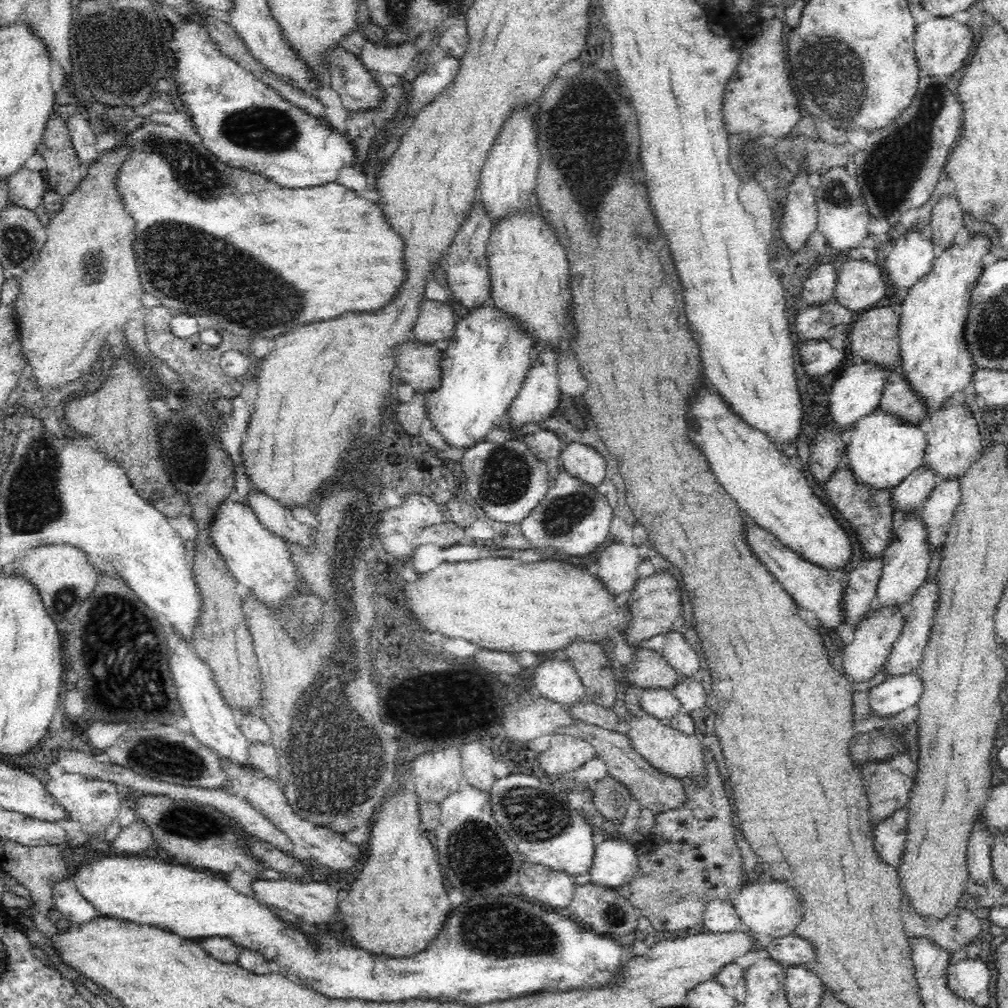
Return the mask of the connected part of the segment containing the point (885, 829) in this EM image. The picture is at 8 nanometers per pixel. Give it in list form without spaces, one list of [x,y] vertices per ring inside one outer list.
[[[904,803],[874,826],[874,846],[886,864],[897,866],[902,858],[908,836],[908,806]]]

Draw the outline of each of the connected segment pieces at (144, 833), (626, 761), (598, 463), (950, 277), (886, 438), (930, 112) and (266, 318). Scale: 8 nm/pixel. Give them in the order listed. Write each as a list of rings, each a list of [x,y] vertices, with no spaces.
[[[136,819],[132,824],[122,828],[119,834],[110,842],[110,851],[116,854],[138,854],[154,844],[150,827]]]
[[[574,719],[567,725],[554,727],[553,732],[554,734],[558,732],[571,732],[572,735],[582,737],[586,741],[591,742],[596,749],[597,756],[608,767],[611,777],[628,789],[632,799],[636,800],[641,808],[648,808],[652,812],[660,814],[680,808],[688,800],[685,790],[686,781],[682,778],[665,774],[660,769],[646,762],[644,757],[636,752],[626,734],[622,734],[622,732],[618,732],[616,729],[602,728],[578,719]]]
[[[569,442],[559,452],[558,457],[568,473],[597,486],[606,480],[607,462],[597,448],[581,442]]]
[[[976,232],[976,234],[970,234],[968,242],[966,244],[956,244],[954,241],[950,243],[944,250],[938,251],[938,255],[933,258],[933,263],[931,269],[925,274],[922,275],[916,282],[913,282],[913,285],[908,288],[908,295],[905,298],[902,306],[900,307],[900,328],[899,328],[899,347],[900,347],[900,372],[906,375],[906,379],[912,382],[912,387],[918,391],[918,395],[926,401],[926,407],[928,407],[928,412],[936,410],[941,402],[944,402],[945,398],[948,398],[950,395],[959,395],[962,392],[963,388],[966,388],[970,383],[973,382],[973,374],[977,369],[974,364],[974,359],[972,358],[972,353],[968,350],[968,343],[966,343],[966,320],[968,318],[968,312],[971,309],[971,299],[974,288],[976,288],[976,282],[984,270],[984,264],[982,264],[982,258],[990,252],[992,248],[992,236],[988,232]]]
[[[876,407],[854,424],[850,442],[847,444],[846,460],[852,467],[856,479],[872,487],[893,489],[902,482],[917,466],[924,463],[927,436],[921,424],[910,423],[902,415],[888,413]]]
[[[920,76],[909,105],[886,126],[867,131],[866,146],[854,154],[858,168],[855,176],[872,218],[888,220],[894,226],[904,212],[930,200],[961,134],[962,113],[945,79]]]
[[[144,119],[144,121],[143,121],[143,123],[141,123],[141,124],[139,124],[139,125],[138,125],[138,126],[137,126],[137,127],[136,127],[136,128],[135,128],[135,131],[134,131],[134,132],[131,132],[131,133],[129,133],[129,132],[125,132],[125,131],[124,131],[124,125],[118,125],[118,126],[117,126],[117,129],[116,129],[116,130],[114,130],[114,131],[115,131],[115,132],[124,132],[124,136],[123,136],[123,138],[122,138],[122,141],[121,141],[121,142],[118,142],[118,144],[116,144],[116,145],[115,145],[115,146],[116,146],[116,147],[117,147],[117,146],[118,146],[118,145],[119,145],[119,144],[120,144],[120,143],[123,143],[123,142],[124,142],[124,141],[134,141],[134,143],[136,143],[136,148],[137,148],[137,150],[136,150],[136,151],[135,151],[135,152],[134,152],[134,153],[133,153],[133,156],[132,156],[132,157],[131,157],[131,158],[129,158],[129,160],[128,160],[128,161],[127,161],[127,162],[126,162],[126,163],[125,163],[125,166],[124,166],[124,167],[123,167],[123,170],[122,170],[122,171],[121,171],[121,174],[120,174],[120,177],[118,177],[118,178],[119,178],[119,192],[121,192],[121,194],[123,194],[123,196],[122,196],[122,197],[124,197],[124,203],[126,203],[126,209],[128,209],[128,211],[130,211],[130,213],[132,213],[132,216],[134,216],[134,218],[136,218],[136,220],[138,220],[138,222],[140,222],[140,230],[138,230],[138,232],[142,232],[142,234],[152,234],[152,236],[138,236],[138,238],[136,238],[136,252],[138,252],[138,258],[140,258],[140,272],[142,272],[142,274],[140,274],[140,280],[141,280],[141,281],[142,281],[142,282],[144,282],[144,290],[146,290],[146,292],[150,292],[150,294],[154,294],[154,296],[158,296],[158,298],[160,298],[160,300],[162,300],[162,304],[164,304],[164,306],[168,306],[168,308],[176,308],[176,310],[184,310],[184,312],[192,312],[192,314],[200,314],[200,316],[208,316],[208,318],[212,318],[212,320],[214,320],[214,322],[216,322],[216,324],[220,324],[220,326],[222,326],[222,328],[224,328],[224,330],[230,330],[230,332],[234,332],[234,334],[240,334],[240,336],[250,336],[250,337],[251,337],[251,336],[256,336],[256,334],[262,334],[262,336],[280,336],[280,334],[286,334],[286,332],[290,332],[290,330],[294,330],[294,328],[298,328],[298,326],[306,326],[306,324],[312,324],[312,322],[322,322],[322,320],[334,320],[334,318],[338,318],[338,316],[342,316],[342,314],[350,314],[350,312],[376,312],[376,310],[380,310],[380,308],[384,308],[384,306],[388,306],[388,304],[390,304],[390,302],[392,302],[392,300],[394,300],[394,298],[396,298],[396,294],[398,294],[398,292],[400,292],[400,288],[402,288],[402,284],[404,284],[404,282],[406,282],[406,260],[404,260],[404,250],[406,250],[406,242],[404,242],[404,238],[402,238],[402,236],[400,236],[400,234],[398,234],[398,232],[396,232],[396,230],[394,230],[394,228],[392,228],[392,224],[390,224],[390,220],[388,220],[388,218],[386,218],[386,214],[384,214],[384,208],[382,208],[382,205],[380,205],[380,203],[378,203],[378,201],[375,201],[375,200],[366,200],[366,197],[362,197],[362,196],[360,196],[360,195],[358,195],[358,194],[357,194],[357,193],[356,193],[356,192],[355,192],[355,191],[354,191],[354,190],[351,190],[351,189],[350,189],[350,188],[347,188],[347,187],[346,187],[346,186],[343,186],[343,185],[342,185],[342,184],[341,184],[341,183],[340,183],[340,182],[336,182],[336,181],[335,181],[335,182],[332,182],[332,183],[328,183],[328,184],[326,184],[326,185],[323,185],[323,186],[316,186],[316,187],[313,187],[313,188],[288,188],[288,187],[284,187],[284,186],[281,186],[281,185],[280,185],[280,184],[277,184],[277,183],[276,183],[276,182],[274,182],[274,180],[272,180],[272,178],[270,178],[270,177],[268,177],[268,176],[265,176],[265,175],[264,175],[264,174],[258,174],[258,173],[256,173],[256,172],[252,172],[252,171],[248,171],[248,170],[245,170],[245,169],[244,169],[244,168],[242,168],[242,167],[240,167],[240,168],[234,168],[234,166],[228,166],[228,164],[224,164],[224,162],[220,162],[220,160],[218,160],[218,158],[216,158],[216,156],[214,156],[214,154],[212,154],[212,152],[210,152],[210,150],[208,150],[208,148],[204,148],[204,146],[202,146],[202,144],[194,144],[194,142],[190,142],[190,140],[188,140],[188,138],[186,138],[186,136],[184,136],[184,134],[183,134],[183,133],[180,133],[180,132],[178,132],[178,131],[176,131],[176,129],[175,129],[175,128],[174,128],[174,127],[172,127],[172,126],[169,126],[169,125],[165,125],[165,124],[160,124],[160,123],[155,123],[155,122],[154,122],[154,121],[151,121],[151,120],[150,120],[150,119]]]

